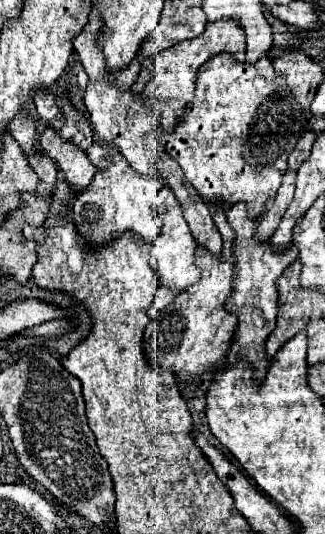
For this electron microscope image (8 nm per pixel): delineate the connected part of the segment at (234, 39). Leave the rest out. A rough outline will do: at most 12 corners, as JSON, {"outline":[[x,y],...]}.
{"outline":[[231,18],[157,56],[145,98],[193,98],[199,66],[219,52],[245,58]]}

